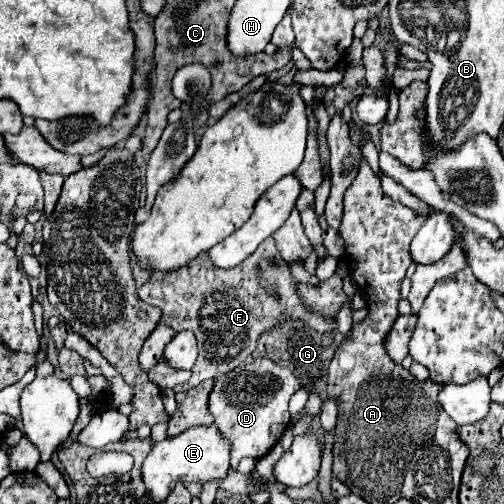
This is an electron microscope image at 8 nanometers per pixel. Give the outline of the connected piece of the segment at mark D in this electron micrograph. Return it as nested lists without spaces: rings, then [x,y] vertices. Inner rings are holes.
[[[256,358],[252,364],[216,378],[210,392],[210,414],[218,432],[230,442],[230,468],[236,468],[242,458],[262,458],[270,452],[290,424],[288,402],[298,390],[298,378],[270,358]]]

